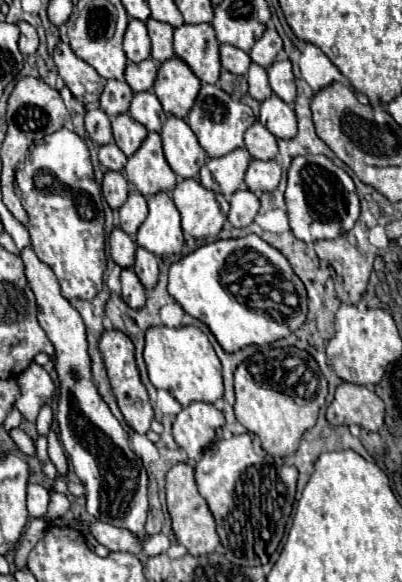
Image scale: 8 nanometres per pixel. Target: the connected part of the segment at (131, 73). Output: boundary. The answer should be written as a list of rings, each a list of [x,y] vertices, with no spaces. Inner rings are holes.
[[[147,58],[139,64],[127,64],[125,68],[125,82],[133,92],[149,92],[153,88],[157,76],[157,64]]]

